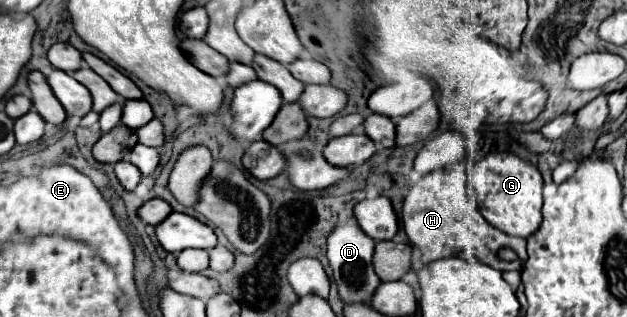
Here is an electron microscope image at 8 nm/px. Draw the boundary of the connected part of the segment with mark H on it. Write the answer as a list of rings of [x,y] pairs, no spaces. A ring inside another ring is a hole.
[[[465,163],[451,165],[449,169],[439,169],[437,173],[425,175],[419,183],[415,183],[409,189],[409,195],[405,197],[403,203],[403,227],[409,237],[409,241],[421,251],[421,261],[427,265],[437,259],[445,257],[463,257],[463,259],[477,259],[501,273],[505,271],[521,271],[523,263],[527,261],[527,251],[525,251],[525,239],[521,237],[509,237],[501,233],[499,229],[491,227],[479,207],[469,201],[465,193]],[[501,247],[513,249],[519,257],[517,261],[501,261],[497,257],[497,251]]]

